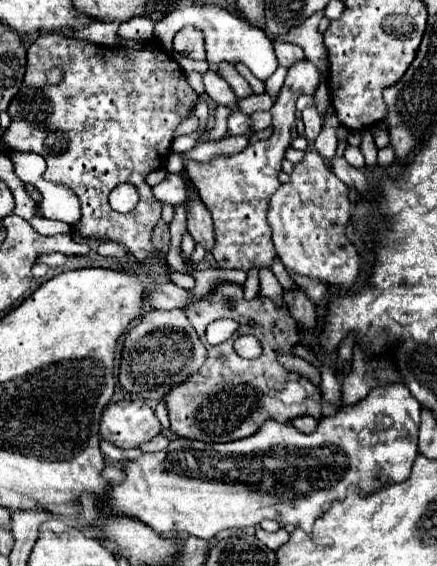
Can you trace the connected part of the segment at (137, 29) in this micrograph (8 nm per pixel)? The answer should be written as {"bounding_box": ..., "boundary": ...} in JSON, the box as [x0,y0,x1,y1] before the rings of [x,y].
{"bounding_box":[117,16,154,42],"boundary":[[[136,16],[120,24],[117,34],[125,40],[148,42],[152,39],[154,22],[145,16]]]}

